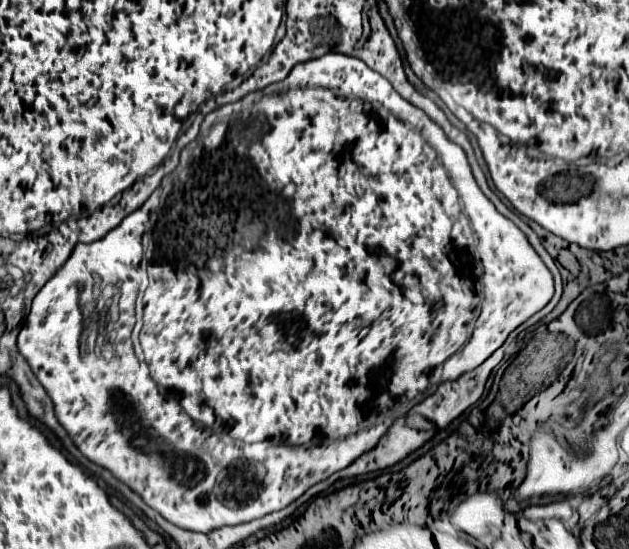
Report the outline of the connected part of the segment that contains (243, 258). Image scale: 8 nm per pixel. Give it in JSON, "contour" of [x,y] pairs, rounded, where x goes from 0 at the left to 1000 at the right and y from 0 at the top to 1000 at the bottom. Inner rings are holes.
{"contour":[[[523,95],[523,98],[510,102],[510,106],[501,106],[501,109],[491,109],[491,113],[479,113],[479,117],[472,117],[472,120],[459,131],[459,138],[456,138],[453,146],[447,146],[447,149],[440,149],[440,153],[431,153],[431,157],[424,157],[424,160],[415,164],[415,168],[399,168],[399,171],[390,175],[386,182],[380,182],[380,186],[374,186],[374,189],[358,189],[358,193],[339,200],[335,208],[329,208],[326,219],[323,219],[323,237],[320,237],[320,244],[332,244],[332,251],[313,251],[310,259],[300,262],[300,266],[304,266],[304,277],[307,277],[307,281],[304,281],[304,302],[307,302],[307,306],[291,306],[291,299],[285,299],[272,317],[266,317],[266,321],[259,324],[256,339],[242,352],[237,362],[216,384],[196,397],[196,404],[192,404],[183,419],[170,423],[161,437],[151,437],[151,441],[145,441],[145,444],[122,444],[122,448],[119,448],[119,455],[116,455],[113,470],[103,477],[103,485],[100,485],[100,488],[97,488],[97,492],[94,492],[94,495],[68,521],[68,528],[59,532],[59,539],[52,543],[52,557],[49,557],[46,576],[43,576],[43,590],[33,597],[33,605],[30,605],[30,612],[27,612],[27,634],[30,634],[33,648],[43,656],[43,663],[49,667],[49,674],[52,674],[52,681],[59,685],[59,692],[65,696],[65,703],[72,707],[75,721],[81,725],[91,765],[94,765],[97,776],[107,783],[107,791],[113,794],[116,809],[129,820],[129,827],[132,827],[135,834],[141,834],[148,845],[154,845],[154,849],[173,856],[186,874],[192,874],[192,878],[196,878],[199,885],[205,885],[215,900],[221,900],[234,922],[240,922],[243,929],[250,929],[250,933],[253,933],[262,947],[269,947],[272,954],[278,954],[278,958],[285,958],[285,962],[294,962],[294,965],[307,965],[307,969],[335,969],[335,965],[351,962],[351,958],[361,958],[361,954],[386,954],[386,951],[415,944],[415,940],[421,940],[421,936],[428,936],[428,933],[447,929],[447,925],[453,925],[459,914],[466,914],[469,907],[475,907],[491,885],[498,885],[498,882],[510,878],[514,871],[526,867],[529,860],[545,856],[548,849],[555,849],[555,842],[561,842],[561,834],[568,834],[568,827],[574,827],[574,820],[587,820],[587,812],[596,812],[596,809],[599,809],[599,798],[606,798],[606,791],[612,791],[612,783],[618,780],[618,769],[622,769],[628,758],[644,754],[660,732],[666,732],[666,729],[679,718],[679,703],[682,703],[682,689],[679,689],[679,685],[682,685],[682,678],[685,678],[692,667],[704,663],[701,692],[723,692],[723,689],[730,689],[733,681],[739,681],[739,678],[746,678],[746,674],[755,674],[765,659],[771,659],[771,656],[774,656],[774,652],[777,652],[777,648],[781,648],[781,645],[806,619],[806,612],[809,612],[825,590],[831,590],[841,576],[847,576],[854,565],[860,565],[860,561],[876,546],[876,539],[879,539],[879,506],[876,506],[876,495],[870,492],[870,485],[866,485],[866,481],[860,477],[860,470],[854,466],[854,459],[851,459],[851,455],[844,452],[844,444],[838,441],[835,426],[831,426],[809,397],[803,397],[800,390],[793,390],[790,379],[784,375],[784,368],[765,350],[765,342],[758,339],[758,332],[755,332],[755,324],[752,324],[752,313],[749,313],[749,302],[746,302],[746,295],[742,295],[742,284],[739,284],[736,270],[727,266],[723,259],[717,259],[717,255],[711,251],[711,244],[707,244],[707,240],[704,240],[704,237],[701,237],[701,233],[698,233],[676,204],[669,204],[663,193],[657,193],[653,186],[647,186],[644,179],[638,179],[638,175],[625,164],[625,157],[622,157],[606,135],[593,131],[593,128],[590,128],[577,109],[571,109],[571,106],[548,102],[548,98],[539,98],[539,95]],[[466,157],[479,157],[479,160],[485,160],[485,157],[510,157],[510,160],[523,160],[523,164],[510,164],[510,160],[485,160],[485,164],[479,164],[479,160],[466,160]],[[310,350],[313,350],[313,393],[307,393],[307,357],[310,357]],[[151,499],[161,506],[161,514],[151,514],[151,517],[148,517],[148,550],[173,550],[173,579],[167,579],[167,594],[164,594],[161,572],[154,572],[154,565],[148,565],[148,579],[141,579],[141,572],[135,572],[135,565],[129,565],[129,554],[126,554],[126,546],[129,546],[129,528],[135,528],[135,517],[145,517],[148,510],[154,510]],[[223,605],[224,630],[227,630],[227,645],[231,645],[234,667],[229,665],[229,659],[223,650],[226,641],[216,641],[221,632]]]}

